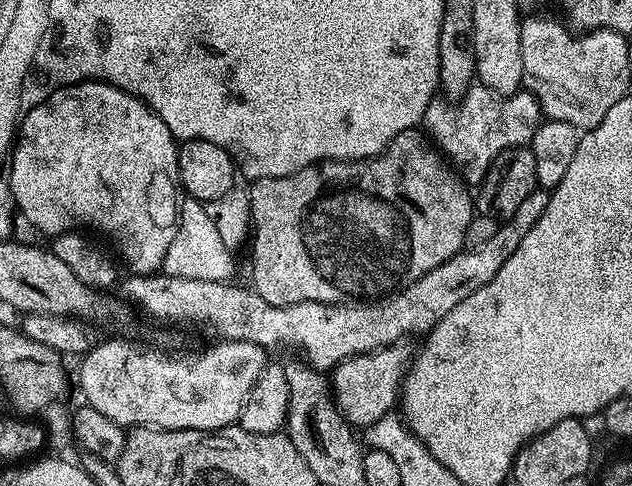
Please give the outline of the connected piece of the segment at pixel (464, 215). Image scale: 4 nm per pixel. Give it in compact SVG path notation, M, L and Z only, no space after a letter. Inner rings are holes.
M416 129L402 131L377 157L369 157L366 161L330 161L323 160L315 165L308 165L302 171L285 177L258 179L247 186L250 207L252 208L252 224L254 236L252 245L252 282L251 288L266 303L286 307L296 303L326 303L339 305L353 299L384 299L397 291L403 291L407 285L422 279L426 271L434 271L446 259L461 252L466 245L466 231L474 216L474 197L464 190L465 182L454 172L453 166L442 156L439 149L423 132Z

